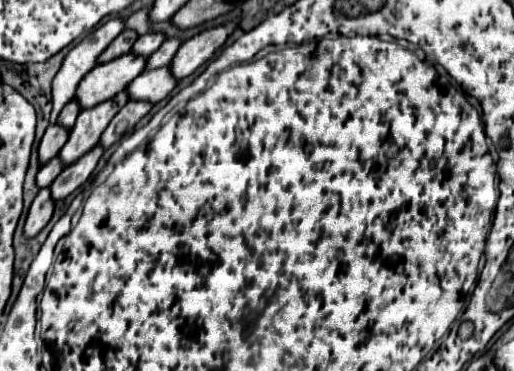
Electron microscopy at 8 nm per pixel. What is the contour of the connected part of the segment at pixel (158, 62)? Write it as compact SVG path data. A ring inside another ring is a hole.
M172 38L172 40L164 40L164 44L162 44L152 56L148 56L146 70L156 70L156 68L164 68L164 66L168 66L170 60L174 58L174 54L176 54L176 50L178 50L180 44L182 44L182 42L176 40L176 38Z

